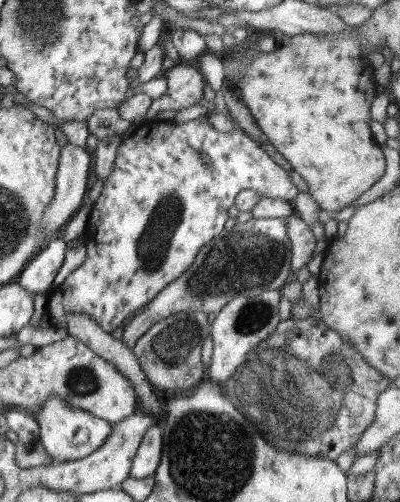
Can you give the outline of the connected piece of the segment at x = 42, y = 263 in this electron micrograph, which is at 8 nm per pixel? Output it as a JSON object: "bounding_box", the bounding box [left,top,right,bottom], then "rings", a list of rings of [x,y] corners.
{"bounding_box":[18,239,67,293],"rings":[[[62,239],[50,241],[28,260],[18,274],[18,285],[32,293],[43,293],[52,287],[58,269],[62,267],[67,244]]]}

